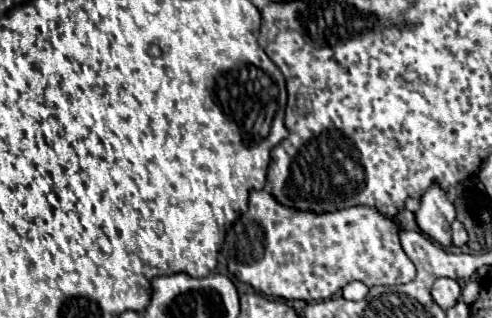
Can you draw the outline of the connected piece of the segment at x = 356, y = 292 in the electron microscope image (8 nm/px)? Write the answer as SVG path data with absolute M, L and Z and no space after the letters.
M350 282L344 286L344 298L346 300L362 300L368 294L368 286L362 282Z

